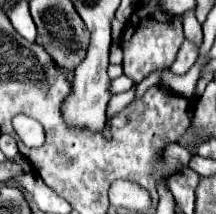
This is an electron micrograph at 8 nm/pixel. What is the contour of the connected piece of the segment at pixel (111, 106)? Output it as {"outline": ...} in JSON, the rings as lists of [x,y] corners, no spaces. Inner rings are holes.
{"outline":[[[136,85],[132,89],[128,89],[126,93],[118,93],[118,95],[112,95],[110,103],[108,103],[108,117],[112,117],[114,113],[118,113],[120,109],[124,109],[136,95]]]}

